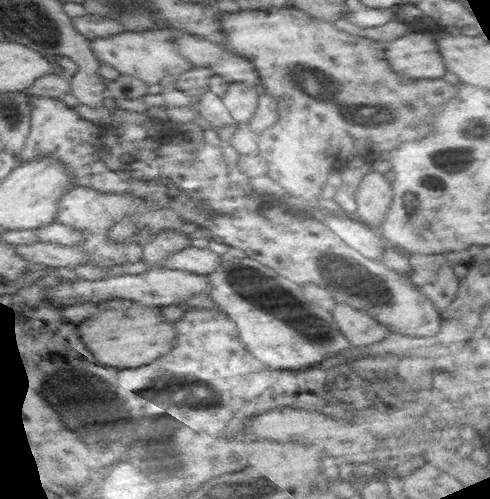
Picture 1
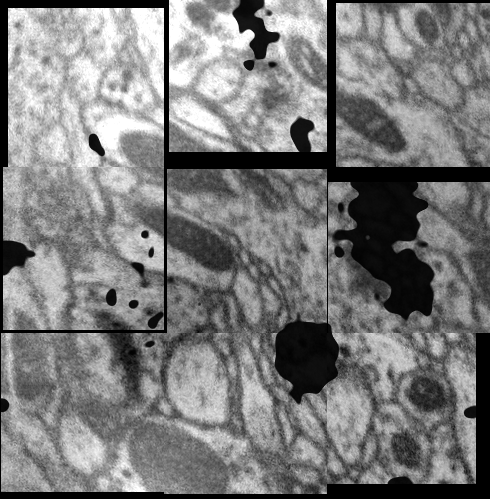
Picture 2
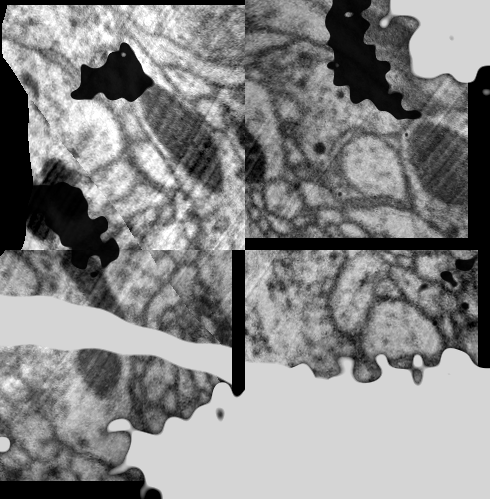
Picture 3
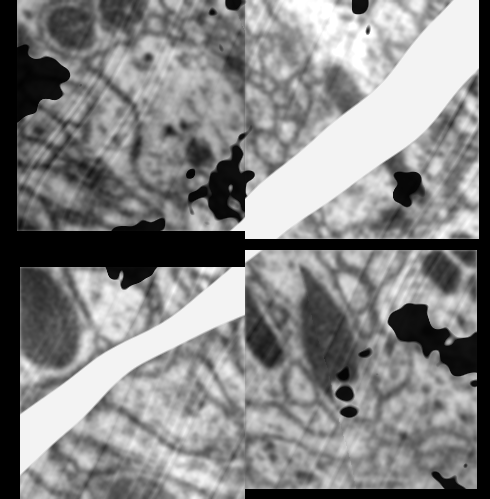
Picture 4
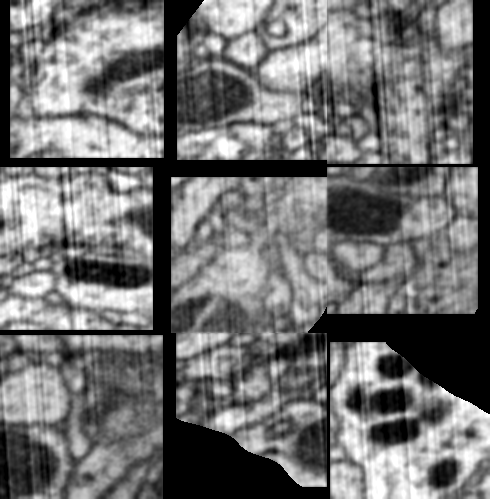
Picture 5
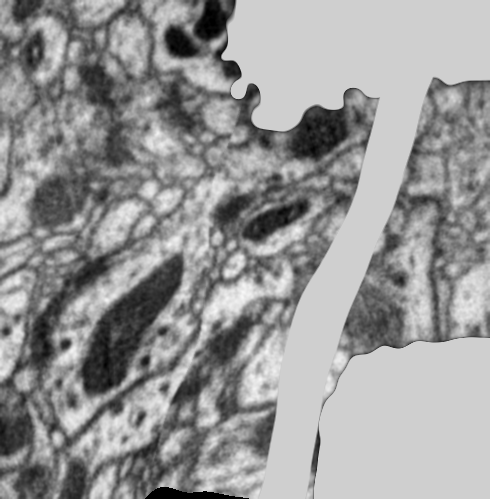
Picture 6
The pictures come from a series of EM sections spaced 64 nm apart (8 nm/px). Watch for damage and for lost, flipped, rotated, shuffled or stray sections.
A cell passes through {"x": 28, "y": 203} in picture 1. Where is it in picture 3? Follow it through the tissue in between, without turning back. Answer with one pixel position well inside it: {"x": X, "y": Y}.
{"x": 391, "y": 327}

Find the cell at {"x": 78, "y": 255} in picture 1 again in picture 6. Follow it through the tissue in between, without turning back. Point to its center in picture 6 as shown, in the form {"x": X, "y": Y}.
{"x": 123, "y": 497}

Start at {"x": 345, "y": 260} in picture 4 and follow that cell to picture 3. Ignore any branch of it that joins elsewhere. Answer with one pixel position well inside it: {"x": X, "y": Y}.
{"x": 145, "y": 195}

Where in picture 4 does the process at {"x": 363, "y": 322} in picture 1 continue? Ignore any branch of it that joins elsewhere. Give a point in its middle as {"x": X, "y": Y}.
{"x": 314, "y": 420}

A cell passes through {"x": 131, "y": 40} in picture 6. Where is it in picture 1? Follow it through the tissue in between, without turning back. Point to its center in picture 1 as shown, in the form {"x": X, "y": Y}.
{"x": 415, "y": 57}

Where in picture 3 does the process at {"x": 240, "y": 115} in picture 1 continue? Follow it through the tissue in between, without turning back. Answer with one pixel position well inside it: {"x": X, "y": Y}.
{"x": 161, "y": 372}

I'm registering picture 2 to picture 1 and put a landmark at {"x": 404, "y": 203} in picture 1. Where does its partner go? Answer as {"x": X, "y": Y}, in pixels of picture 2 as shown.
{"x": 194, "y": 54}

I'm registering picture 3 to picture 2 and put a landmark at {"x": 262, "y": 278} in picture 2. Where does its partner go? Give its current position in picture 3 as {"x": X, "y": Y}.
{"x": 262, "y": 212}

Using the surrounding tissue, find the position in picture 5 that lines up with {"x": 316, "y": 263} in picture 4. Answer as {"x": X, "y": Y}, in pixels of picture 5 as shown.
{"x": 120, "y": 195}

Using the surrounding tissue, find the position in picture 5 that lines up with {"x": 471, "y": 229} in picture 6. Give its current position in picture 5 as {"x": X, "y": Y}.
{"x": 253, "y": 209}

